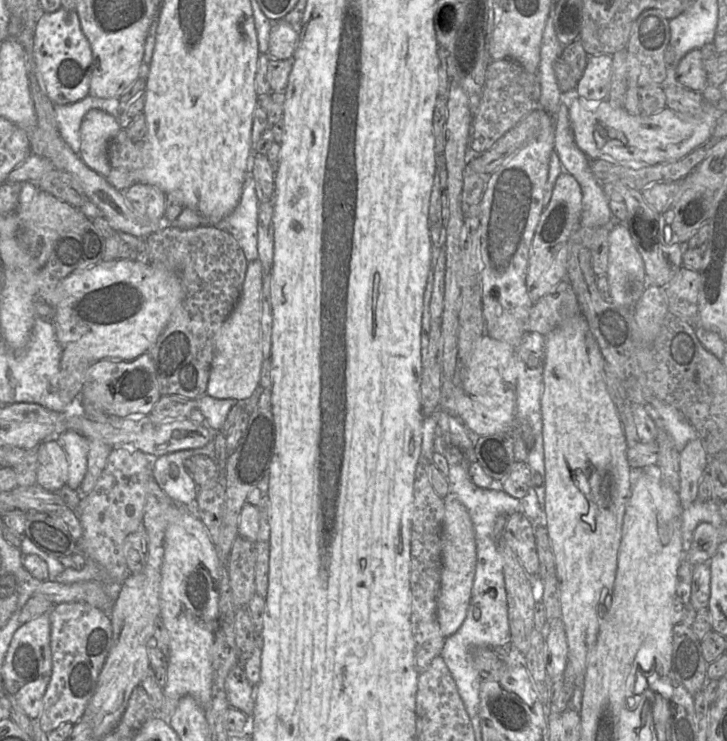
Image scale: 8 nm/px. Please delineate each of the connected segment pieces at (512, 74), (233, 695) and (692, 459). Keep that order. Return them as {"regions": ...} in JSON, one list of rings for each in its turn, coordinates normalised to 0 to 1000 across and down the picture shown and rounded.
{"regions":[[[[689,80],[689,81],[677,81],[669,96],[667,115],[664,120],[662,139],[659,142],[657,150],[655,151],[651,162],[649,162],[649,174],[651,174],[651,189],[648,189],[646,182],[646,193],[645,198],[649,200],[655,205],[666,205],[671,202],[674,198],[680,196],[688,186],[691,186],[697,178],[711,170],[724,157],[726,157],[730,151],[746,147],[741,146],[741,131],[743,131],[743,112],[740,101],[733,101],[724,96],[714,85],[704,80]]],[[[325,897],[316,904],[309,919],[315,953],[347,966],[351,957],[351,926],[343,920],[333,897]]],[[[966,591],[955,592],[934,610],[935,661],[938,684],[942,686],[960,673],[961,650],[968,640],[977,615]]]]}

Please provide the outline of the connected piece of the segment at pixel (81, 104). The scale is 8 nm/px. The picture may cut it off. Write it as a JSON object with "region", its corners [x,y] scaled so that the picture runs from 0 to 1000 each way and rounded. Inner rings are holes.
{"region":[[[121,128],[100,140],[74,142],[81,182],[103,208],[110,209],[110,171],[114,159],[127,147],[140,148],[161,161],[164,135],[162,132],[140,134]]]}

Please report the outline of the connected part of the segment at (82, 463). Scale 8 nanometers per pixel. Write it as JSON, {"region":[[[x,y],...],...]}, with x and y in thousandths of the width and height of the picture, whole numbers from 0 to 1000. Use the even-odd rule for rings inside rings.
{"region":[[[91,582],[76,594],[88,607],[94,621],[91,655],[107,661],[120,634],[121,592],[102,582]]]}

